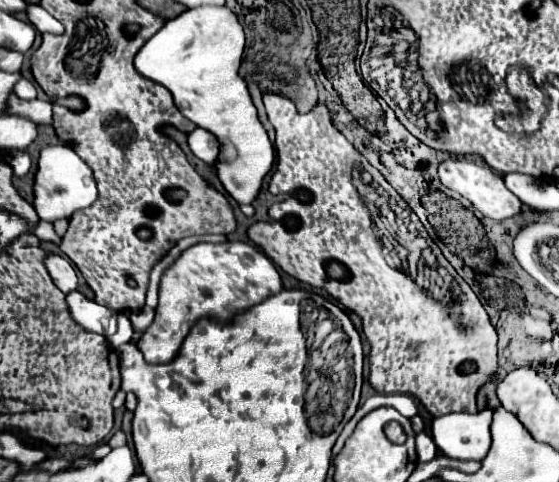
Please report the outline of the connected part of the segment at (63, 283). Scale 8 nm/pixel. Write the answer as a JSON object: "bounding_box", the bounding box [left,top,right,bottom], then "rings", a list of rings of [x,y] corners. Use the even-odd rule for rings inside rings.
{"bounding_box":[46,253,78,293],"rings":[[[50,253],[46,259],[48,267],[50,267],[50,277],[54,281],[54,285],[62,291],[62,293],[72,293],[78,289],[78,279],[76,273],[70,265],[70,261],[64,255],[54,255]]]}

